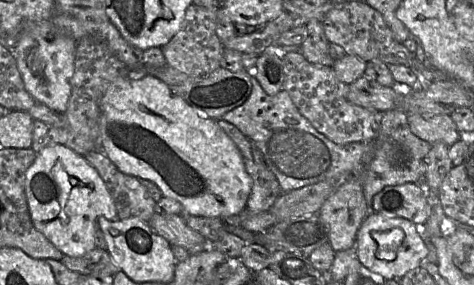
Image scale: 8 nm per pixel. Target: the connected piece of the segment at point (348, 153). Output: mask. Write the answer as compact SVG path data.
M250 75L252 90L248 99L240 106L225 113L222 120L236 126L262 153L266 166L276 176L283 192L288 192L321 181L334 185L334 190L350 180L360 181L368 214L374 212L372 200L376 193L386 186L405 183L423 184L427 170L427 155L431 145L412 133L407 125L400 125L386 139L361 141L339 145L318 132L299 112L288 92L284 89L275 95L268 95L254 76Z

